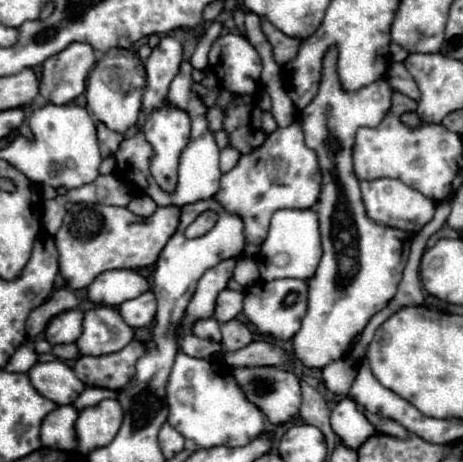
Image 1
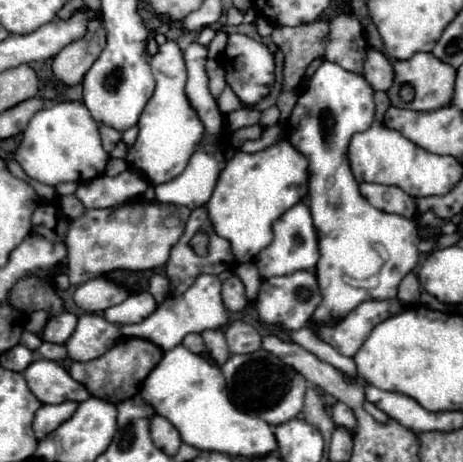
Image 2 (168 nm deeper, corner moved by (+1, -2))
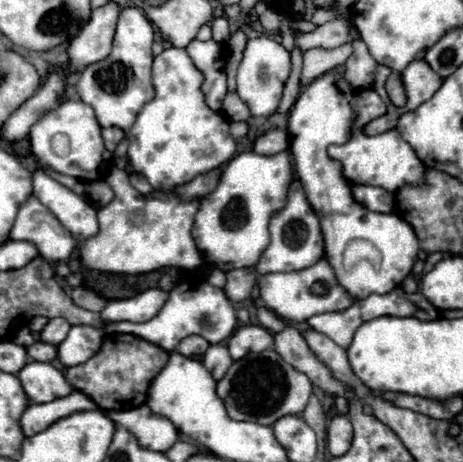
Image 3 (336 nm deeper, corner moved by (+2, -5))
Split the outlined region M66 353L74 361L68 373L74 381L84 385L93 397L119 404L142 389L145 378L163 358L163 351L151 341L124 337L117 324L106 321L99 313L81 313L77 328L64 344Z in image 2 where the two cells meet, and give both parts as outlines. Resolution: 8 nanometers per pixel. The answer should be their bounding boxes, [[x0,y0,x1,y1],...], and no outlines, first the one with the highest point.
[[66,313,122,362],[68,337,163,404]]

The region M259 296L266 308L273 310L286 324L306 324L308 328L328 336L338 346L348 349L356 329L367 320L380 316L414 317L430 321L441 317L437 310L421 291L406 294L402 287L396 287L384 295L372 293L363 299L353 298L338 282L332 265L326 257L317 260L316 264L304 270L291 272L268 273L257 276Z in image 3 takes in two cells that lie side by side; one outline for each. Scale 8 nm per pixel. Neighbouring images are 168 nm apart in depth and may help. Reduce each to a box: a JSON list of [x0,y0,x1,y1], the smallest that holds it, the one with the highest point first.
[[257,257,357,325],[306,286,441,349]]

